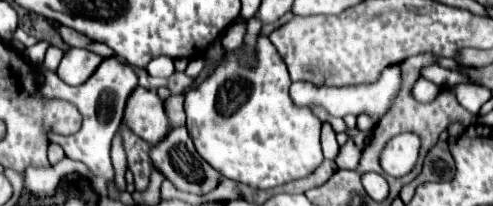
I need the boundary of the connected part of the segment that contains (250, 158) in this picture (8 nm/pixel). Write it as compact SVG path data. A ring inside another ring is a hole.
M262 36L258 42L258 66L256 70L244 70L228 62L228 66L220 66L216 74L210 74L200 86L192 88L186 94L186 116L188 116L188 132L194 140L198 154L216 168L224 178L242 182L256 190L272 190L290 180L310 176L324 160L320 148L320 130L322 122L310 110L296 108L290 98L290 76L284 60L268 40Z

